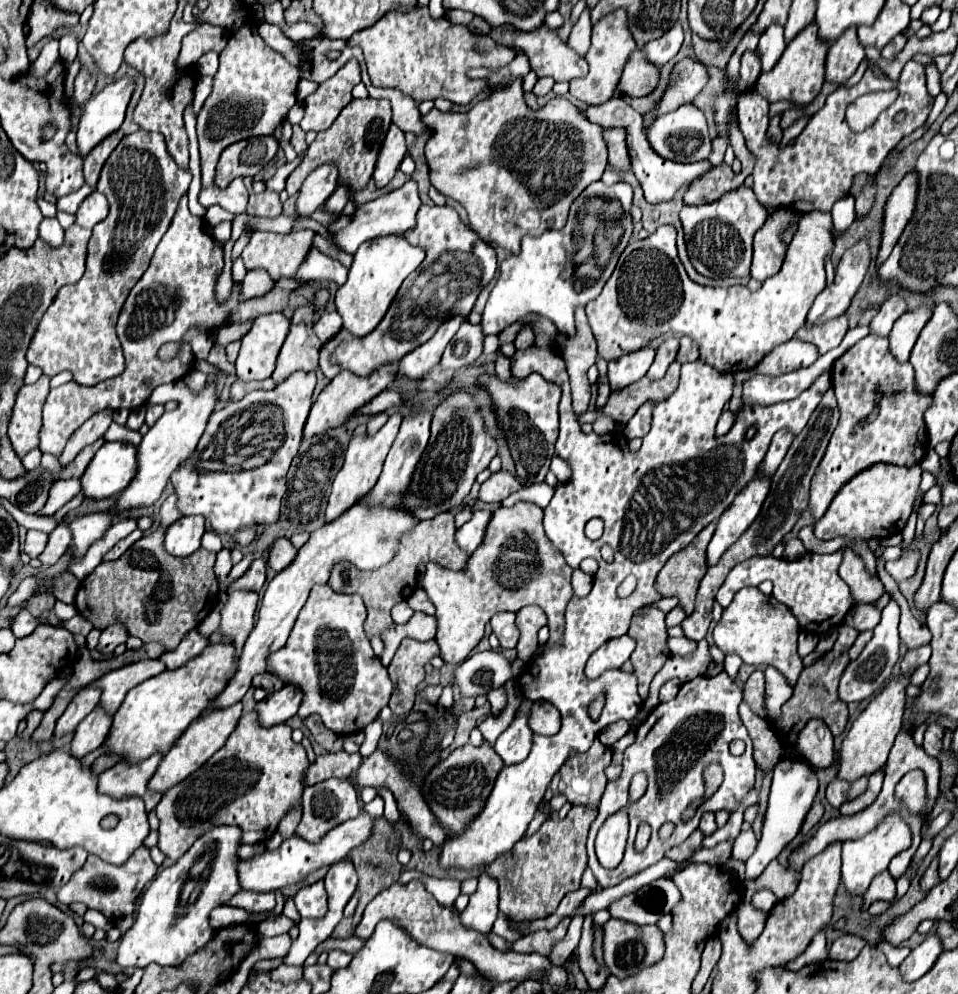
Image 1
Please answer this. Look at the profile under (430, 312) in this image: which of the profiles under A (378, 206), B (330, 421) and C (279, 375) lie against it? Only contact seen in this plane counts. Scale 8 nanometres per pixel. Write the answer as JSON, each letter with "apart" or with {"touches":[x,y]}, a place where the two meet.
{"A":{"touches":[414,219]},"B":{"touches":[363,376]},"C":{"touches":[318,355]}}

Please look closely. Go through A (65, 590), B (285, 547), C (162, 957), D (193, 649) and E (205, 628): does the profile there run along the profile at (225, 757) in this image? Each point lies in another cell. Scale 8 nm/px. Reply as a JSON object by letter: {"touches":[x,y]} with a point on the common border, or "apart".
{"A":"apart","B":"apart","C":{"touches":[210,829]},"D":"apart","E":"apart"}

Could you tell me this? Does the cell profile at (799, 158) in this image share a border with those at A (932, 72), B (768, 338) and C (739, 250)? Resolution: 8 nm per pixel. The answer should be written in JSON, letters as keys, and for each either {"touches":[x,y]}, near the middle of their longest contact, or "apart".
{"A":{"touches":[926,83]},"B":{"touches":[816,209]},"C":{"touches":[757,197]}}

